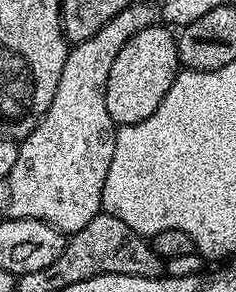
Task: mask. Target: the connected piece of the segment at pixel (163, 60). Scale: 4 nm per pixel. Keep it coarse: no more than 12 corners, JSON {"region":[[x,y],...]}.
{"region":[[163,25],[117,53],[105,89],[115,124],[145,121],[181,70]]}

